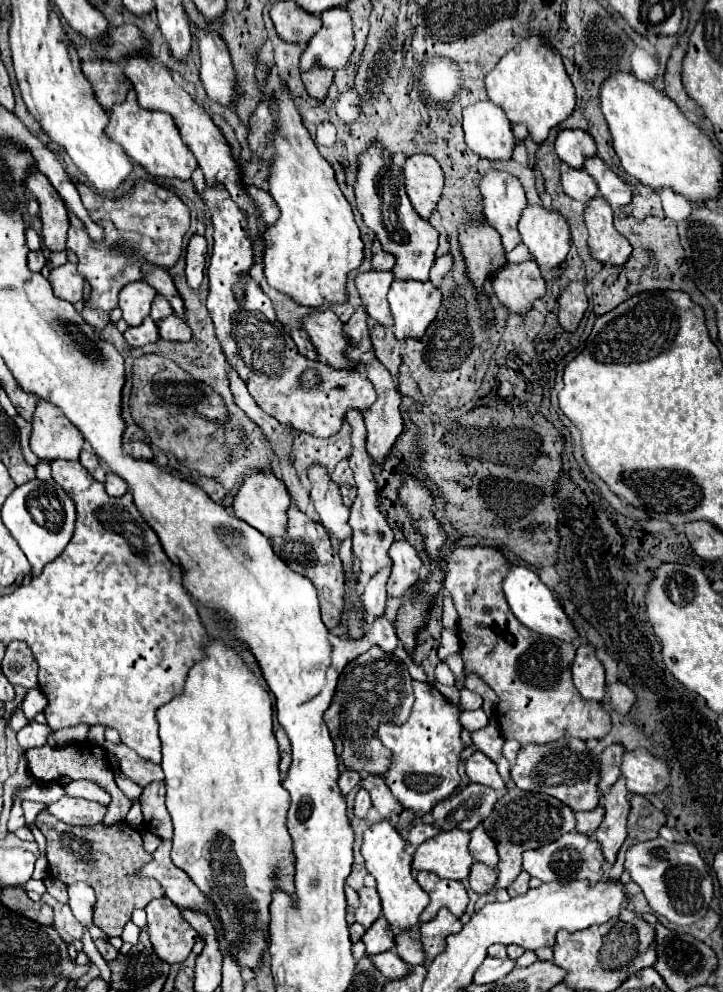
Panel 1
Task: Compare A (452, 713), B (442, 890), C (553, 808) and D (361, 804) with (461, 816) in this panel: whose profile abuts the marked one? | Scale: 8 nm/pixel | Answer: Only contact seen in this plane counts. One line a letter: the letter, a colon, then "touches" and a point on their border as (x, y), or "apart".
A: touches (440, 801)
B: apart
C: touches (491, 810)
D: apart

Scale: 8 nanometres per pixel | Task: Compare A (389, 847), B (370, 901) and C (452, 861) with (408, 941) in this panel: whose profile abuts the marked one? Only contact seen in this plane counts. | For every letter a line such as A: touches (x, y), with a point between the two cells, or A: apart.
A: touches (407, 927)
B: apart
C: apart

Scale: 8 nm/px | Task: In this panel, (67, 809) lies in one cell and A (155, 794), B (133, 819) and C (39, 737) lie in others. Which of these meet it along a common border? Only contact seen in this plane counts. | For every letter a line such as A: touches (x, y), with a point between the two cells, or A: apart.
A: apart
B: apart
C: apart

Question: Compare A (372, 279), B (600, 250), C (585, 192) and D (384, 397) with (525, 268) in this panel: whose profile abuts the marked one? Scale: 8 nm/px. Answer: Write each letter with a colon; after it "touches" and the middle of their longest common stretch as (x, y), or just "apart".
A: apart
B: apart
C: apart
D: apart

